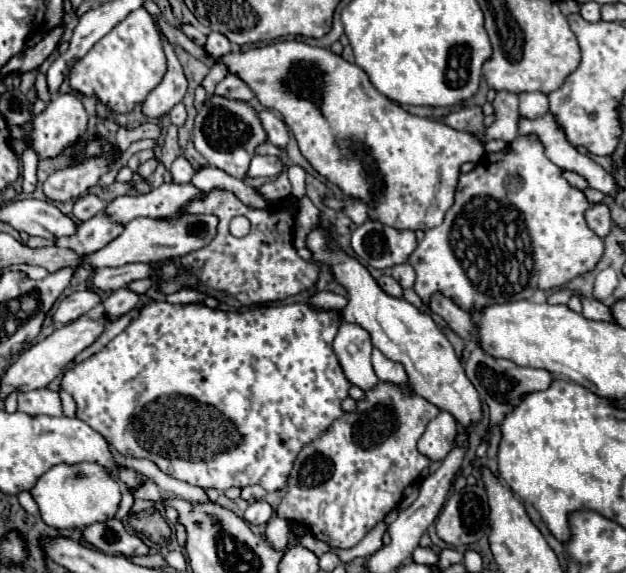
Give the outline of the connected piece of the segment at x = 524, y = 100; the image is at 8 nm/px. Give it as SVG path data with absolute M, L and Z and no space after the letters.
M523 92L523 94L519 94L519 102L521 102L521 110L523 110L523 104L527 106L527 110L531 110L527 118L539 118L549 112L547 96L541 92Z

